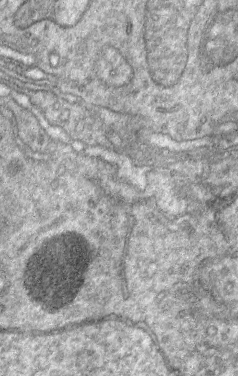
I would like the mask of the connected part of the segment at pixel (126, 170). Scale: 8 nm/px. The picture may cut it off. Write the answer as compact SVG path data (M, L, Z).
M87 145L84 148L77 147L76 151L111 164L121 181L139 191L144 191L142 189L147 187L147 173L153 171L153 167L136 163L127 153L113 147L99 145Z

